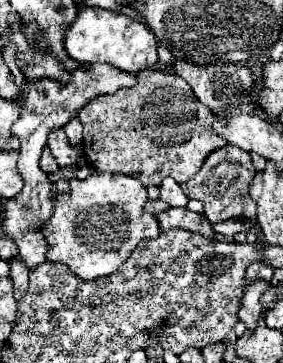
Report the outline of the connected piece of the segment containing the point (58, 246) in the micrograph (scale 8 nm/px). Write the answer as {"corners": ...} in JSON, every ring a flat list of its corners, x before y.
{"corners":[[97,174,85,180,71,180,71,192,59,194,51,218,43,224,43,236,49,244,47,260,67,264,79,278,109,276,135,250,139,240,155,238,159,222,143,210,147,202,145,186,123,174]]}

